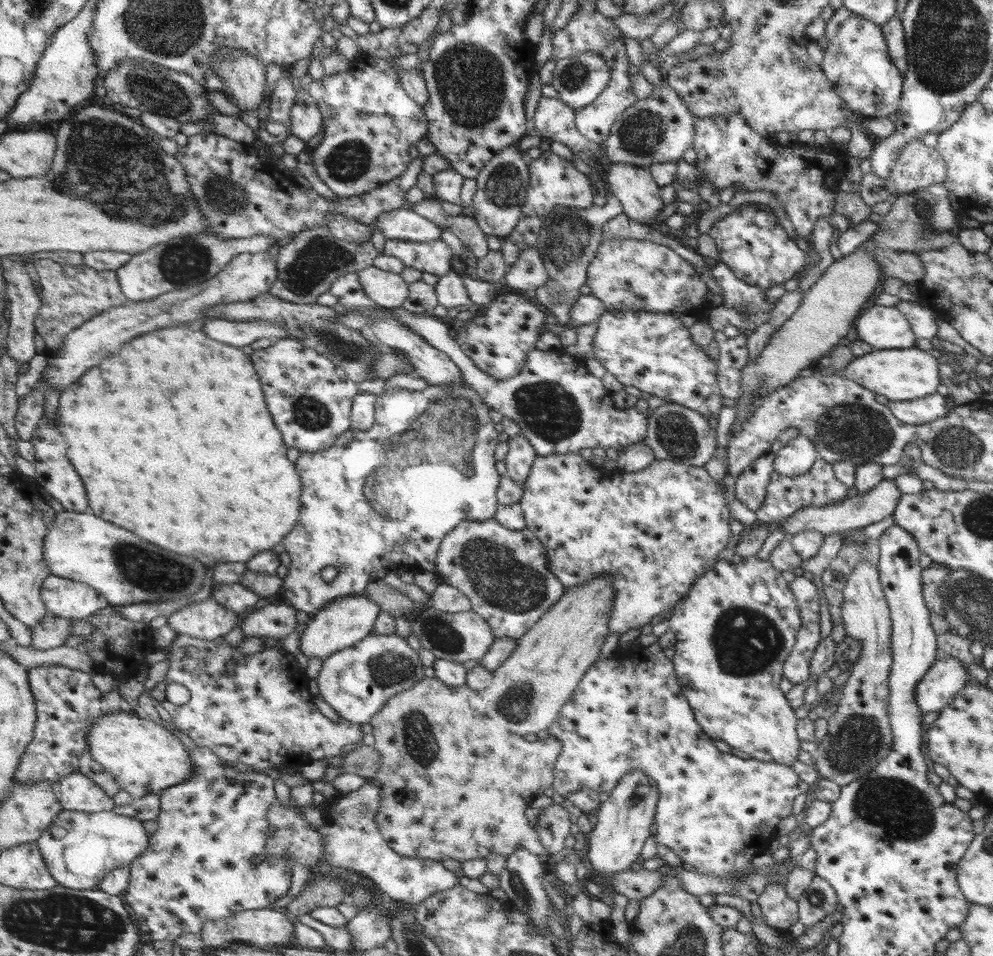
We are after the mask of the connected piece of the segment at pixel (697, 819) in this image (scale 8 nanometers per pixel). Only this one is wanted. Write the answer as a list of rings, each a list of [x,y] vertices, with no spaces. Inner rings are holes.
[[[641,644],[629,646],[625,650],[615,650],[609,658],[599,658],[595,662],[595,666],[591,666],[587,670],[587,674],[581,678],[573,698],[567,702],[567,706],[563,706],[563,712],[559,716],[559,720],[549,728],[549,734],[557,740],[563,742],[563,754],[559,756],[557,768],[555,768],[555,784],[551,786],[561,798],[571,800],[573,794],[581,792],[581,790],[591,790],[595,794],[609,794],[615,790],[615,786],[619,784],[619,780],[631,772],[641,772],[647,778],[651,778],[655,782],[655,790],[657,790],[657,806],[655,806],[655,842],[667,846],[669,850],[675,852],[675,856],[683,862],[683,870],[693,870],[699,874],[715,874],[715,876],[729,876],[733,874],[731,870],[747,870],[751,866],[751,858],[755,854],[761,854],[769,842],[773,840],[773,836],[777,834],[777,822],[785,816],[791,814],[791,802],[799,796],[799,794],[807,794],[809,792],[809,784],[803,782],[795,770],[791,766],[783,766],[783,764],[775,764],[775,762],[761,762],[761,760],[741,760],[733,754],[723,754],[715,748],[715,740],[711,736],[707,736],[701,726],[695,722],[695,716],[691,712],[691,706],[687,704],[687,700],[681,696],[681,686],[677,684],[677,676],[673,670],[671,660],[665,658],[663,650],[657,644],[651,644],[649,648],[643,648]]]

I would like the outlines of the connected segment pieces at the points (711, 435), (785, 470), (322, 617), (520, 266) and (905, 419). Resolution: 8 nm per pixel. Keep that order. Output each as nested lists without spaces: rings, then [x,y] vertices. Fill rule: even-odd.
[[[667,402],[651,410],[651,414],[647,416],[647,434],[643,442],[651,448],[655,460],[677,462],[687,466],[705,466],[713,458],[715,432],[709,428],[707,416],[703,412],[691,410],[675,402]]]
[[[797,436],[789,440],[787,446],[775,450],[773,470],[787,478],[795,478],[807,474],[815,460],[817,460],[817,452],[813,444],[805,436]]]
[[[345,596],[331,606],[319,610],[311,616],[307,630],[301,636],[301,650],[305,656],[317,656],[317,658],[331,658],[339,654],[341,650],[347,650],[355,646],[357,642],[363,642],[367,636],[375,632],[375,626],[379,622],[379,616],[383,614],[383,606],[379,606],[377,600],[369,596]]]
[[[537,246],[523,248],[519,252],[519,262],[507,274],[505,284],[517,290],[539,290],[549,284],[551,276],[543,258],[543,252]]]
[[[931,394],[927,398],[915,398],[915,400],[907,400],[907,402],[893,402],[889,400],[885,406],[891,410],[891,414],[903,422],[903,424],[929,424],[935,420],[943,420],[947,418],[947,414],[951,414],[951,410],[947,410],[945,406],[945,396],[941,394]]]

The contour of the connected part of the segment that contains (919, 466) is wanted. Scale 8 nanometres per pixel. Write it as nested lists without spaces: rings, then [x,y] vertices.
[[[903,454],[903,458],[901,458],[897,464],[905,466],[905,468],[909,470],[909,472],[907,472],[909,476],[917,476],[917,478],[921,478],[921,480],[929,480],[929,482],[933,482],[933,486],[935,486],[937,490],[961,492],[963,486],[965,486],[965,480],[955,478],[955,476],[947,476],[945,472],[927,466],[921,458],[919,458],[919,460],[911,460],[911,458],[907,458],[907,456]]]

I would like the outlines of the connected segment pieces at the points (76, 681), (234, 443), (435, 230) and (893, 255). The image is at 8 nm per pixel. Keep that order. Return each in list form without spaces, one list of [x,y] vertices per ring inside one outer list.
[[[45,664],[29,668],[31,690],[35,692],[39,722],[35,728],[35,740],[25,750],[23,760],[17,768],[17,782],[37,782],[49,778],[59,782],[71,774],[81,772],[81,758],[89,750],[91,730],[97,718],[103,718],[103,694],[95,688],[89,672],[67,668],[61,664]]]
[[[173,326],[169,330],[157,330],[151,334],[143,334],[143,338],[135,338],[131,346],[123,346],[115,358],[107,358],[103,368],[91,368],[79,382],[73,382],[61,392],[59,412],[63,414],[63,432],[71,440],[71,462],[79,474],[83,474],[83,482],[89,492],[89,502],[93,508],[93,516],[107,518],[117,526],[123,526],[147,542],[155,542],[165,550],[173,550],[177,554],[187,554],[207,562],[211,570],[217,566],[217,560],[241,560],[249,562],[255,554],[263,554],[263,550],[273,550],[277,544],[283,544],[291,530],[299,526],[303,514],[303,490],[305,482],[299,474],[297,464],[293,464],[287,456],[287,440],[283,430],[279,430],[275,416],[269,410],[267,396],[263,390],[261,376],[251,360],[251,356],[243,354],[241,348],[229,346],[209,338],[205,332],[191,326]]]
[[[413,208],[393,210],[387,214],[381,214],[377,228],[383,232],[385,238],[397,238],[407,242],[437,242],[443,240],[443,230],[433,220],[417,214]]]
[[[877,250],[875,260],[881,264],[881,270],[883,270],[885,276],[897,278],[897,280],[901,280],[905,284],[911,284],[911,286],[919,286],[923,276],[925,276],[923,262],[917,254]]]

